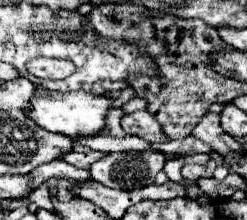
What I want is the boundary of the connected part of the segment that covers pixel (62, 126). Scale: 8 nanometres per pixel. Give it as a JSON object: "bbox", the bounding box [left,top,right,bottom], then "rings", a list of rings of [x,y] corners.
{"bbox":[27,90,111,138],"rings":[[[83,90],[65,92],[65,94],[51,92],[49,96],[33,94],[31,110],[27,112],[27,116],[49,132],[59,132],[59,134],[65,134],[71,138],[79,138],[79,136],[95,136],[95,134],[103,132],[107,126],[109,110],[111,110],[111,98],[107,98],[107,96],[93,96]]]}

